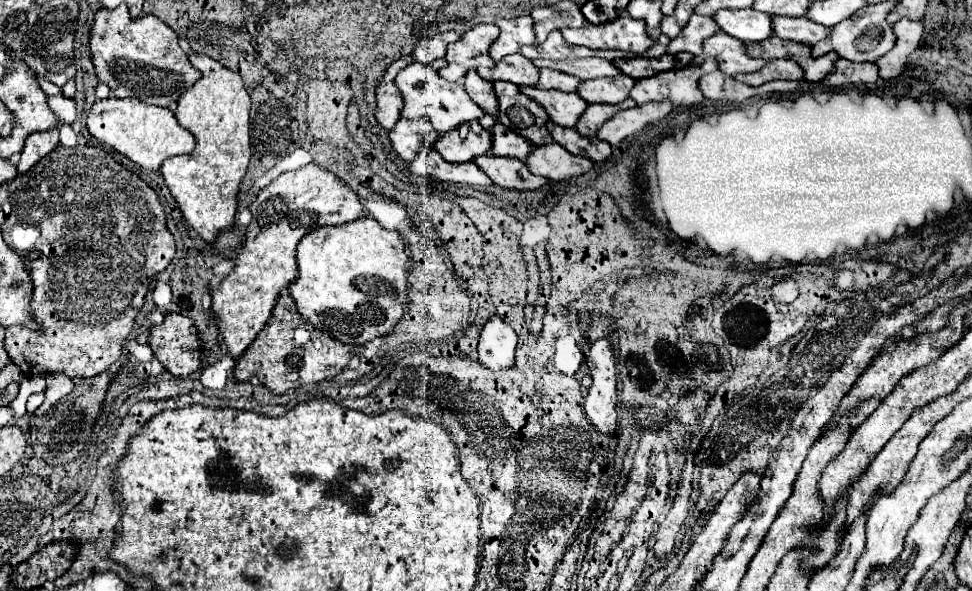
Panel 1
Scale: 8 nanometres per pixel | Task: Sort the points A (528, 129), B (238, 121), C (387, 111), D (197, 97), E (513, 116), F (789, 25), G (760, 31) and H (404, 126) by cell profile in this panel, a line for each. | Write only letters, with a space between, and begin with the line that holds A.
A E
B D
C
F
G
H

